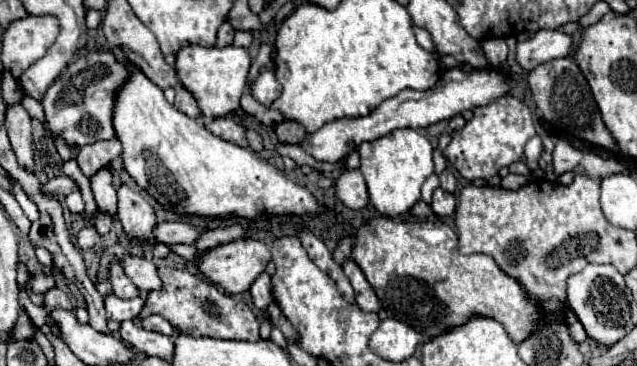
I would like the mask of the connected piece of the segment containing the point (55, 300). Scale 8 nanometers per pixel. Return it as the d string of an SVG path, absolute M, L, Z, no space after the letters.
M50 289L46 291L46 301L44 301L44 307L50 311L52 307L64 307L64 309L72 309L72 303L68 299L68 295L62 291L62 289Z

